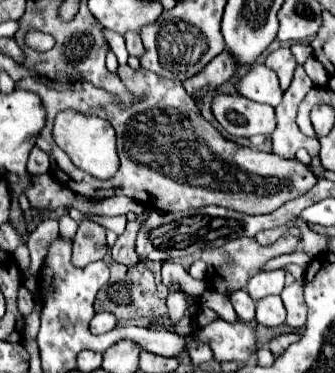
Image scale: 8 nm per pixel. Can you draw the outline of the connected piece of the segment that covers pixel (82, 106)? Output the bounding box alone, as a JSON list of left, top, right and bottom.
[17,65,317,215]

